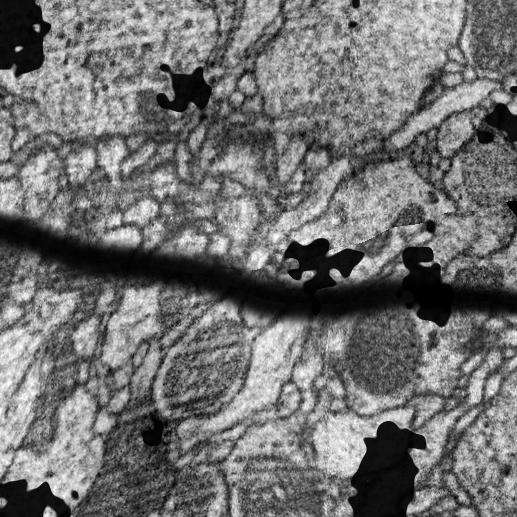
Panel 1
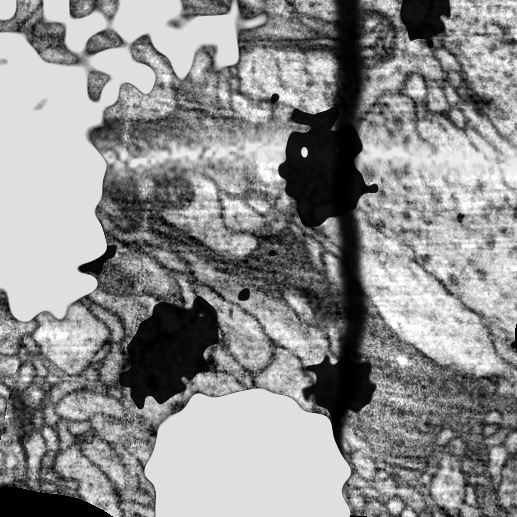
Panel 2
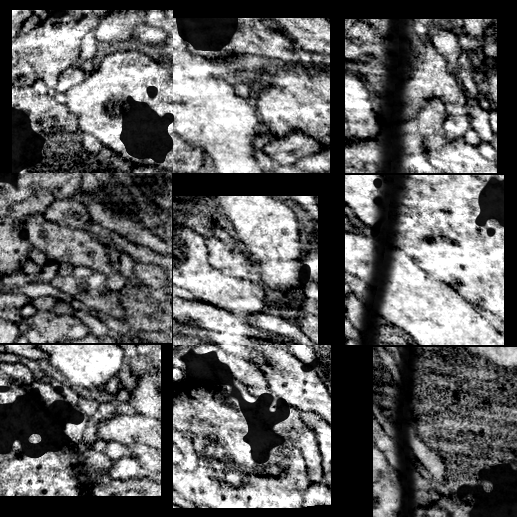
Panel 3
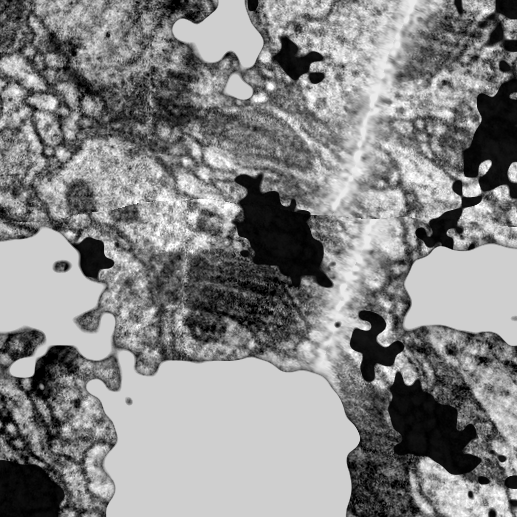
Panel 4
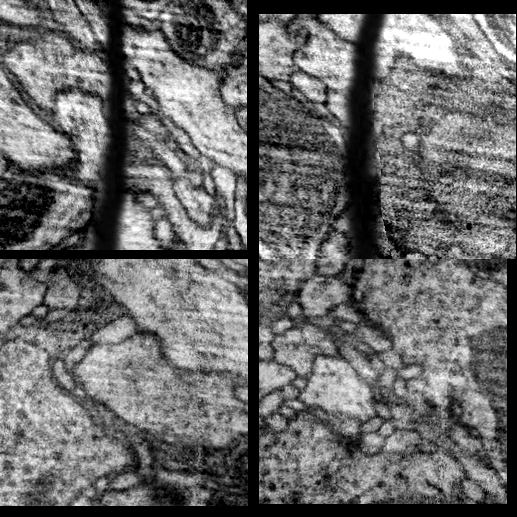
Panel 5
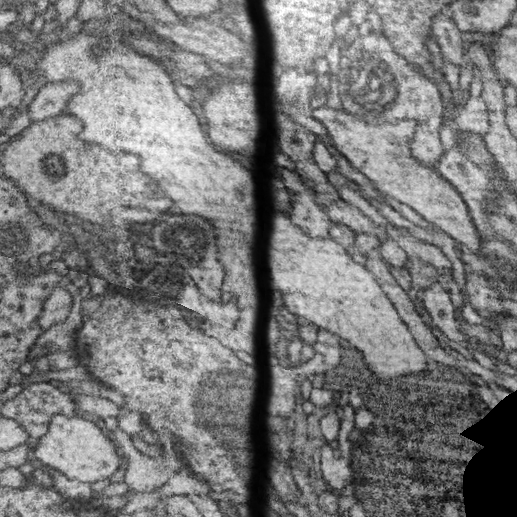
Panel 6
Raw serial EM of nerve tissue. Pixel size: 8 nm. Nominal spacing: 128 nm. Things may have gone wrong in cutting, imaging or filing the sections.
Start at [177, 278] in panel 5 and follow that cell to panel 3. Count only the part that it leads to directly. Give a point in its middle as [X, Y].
[204, 111]

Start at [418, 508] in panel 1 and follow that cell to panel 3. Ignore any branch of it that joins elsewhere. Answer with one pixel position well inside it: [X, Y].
[126, 429]

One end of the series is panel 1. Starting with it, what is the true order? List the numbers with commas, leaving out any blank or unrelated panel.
1, 4, 2, 3, 6, 5

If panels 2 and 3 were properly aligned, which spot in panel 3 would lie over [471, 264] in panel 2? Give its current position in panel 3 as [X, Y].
[491, 284]

